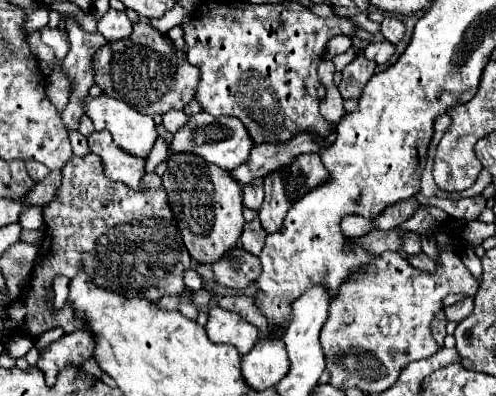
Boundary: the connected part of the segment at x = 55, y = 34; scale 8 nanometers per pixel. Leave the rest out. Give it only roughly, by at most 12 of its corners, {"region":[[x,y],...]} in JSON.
{"region":[[43,26],[41,40],[63,60],[69,50],[67,32]]}

